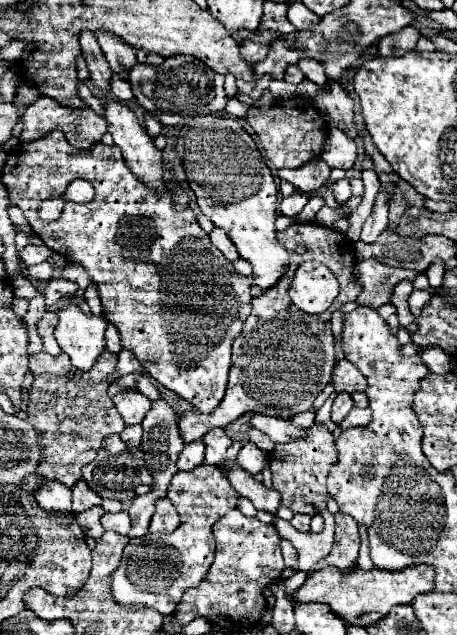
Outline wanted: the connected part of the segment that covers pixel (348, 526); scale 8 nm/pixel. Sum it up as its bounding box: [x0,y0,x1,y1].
[314,512,360,570]

